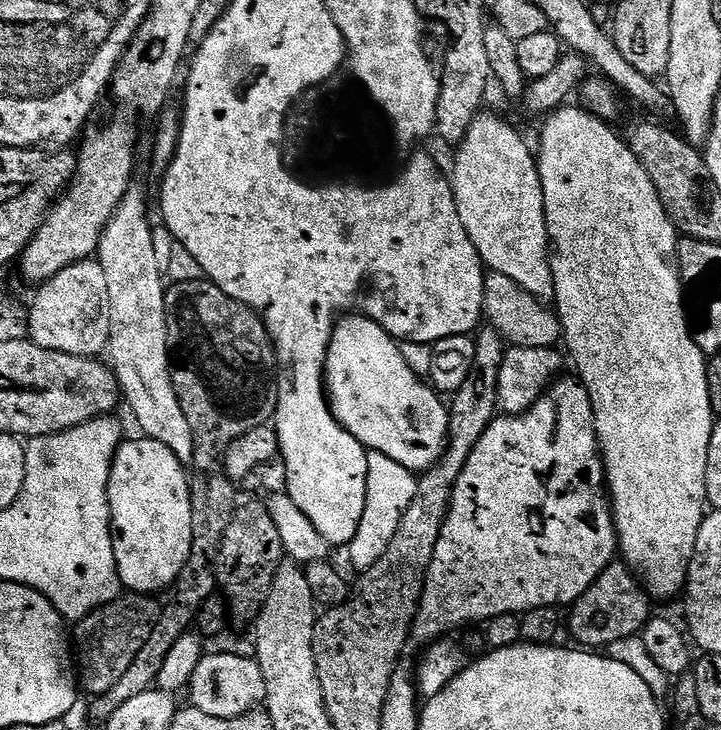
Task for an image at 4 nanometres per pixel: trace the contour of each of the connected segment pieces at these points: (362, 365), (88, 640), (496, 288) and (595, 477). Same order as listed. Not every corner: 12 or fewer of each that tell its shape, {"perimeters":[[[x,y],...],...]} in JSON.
{"perimeters":[[[370,318],[337,319],[324,363],[334,418],[423,474],[449,405]],[[124,594],[74,628],[78,684],[106,694],[138,658],[161,605]],[[489,271],[484,316],[517,348],[561,343],[560,318]],[[590,394],[497,415],[412,636],[571,606],[618,552]]]}

